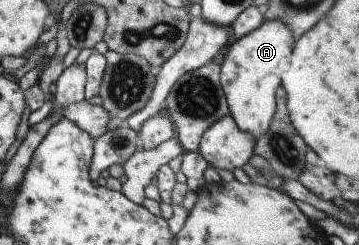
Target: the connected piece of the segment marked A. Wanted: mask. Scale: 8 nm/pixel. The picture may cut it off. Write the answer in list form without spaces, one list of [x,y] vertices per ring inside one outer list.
[[[267,19],[259,28],[231,44],[220,66],[220,83],[224,90],[230,115],[237,126],[250,132],[257,140],[270,127],[276,111],[276,94],[282,76],[289,68],[296,38],[294,32],[279,19]]]

